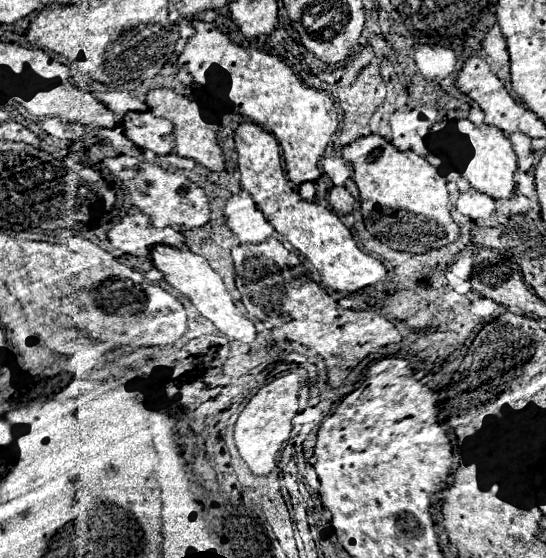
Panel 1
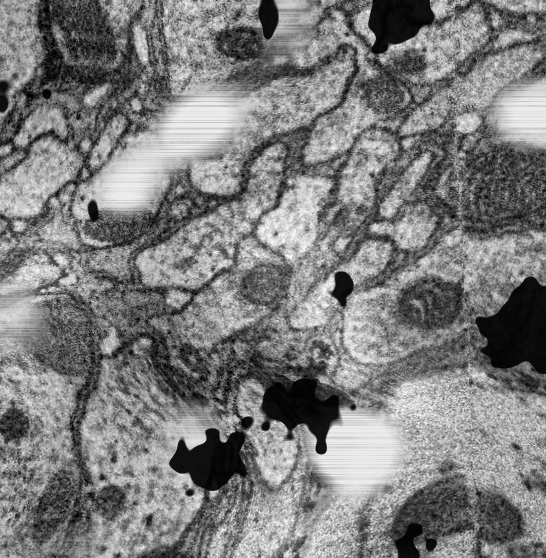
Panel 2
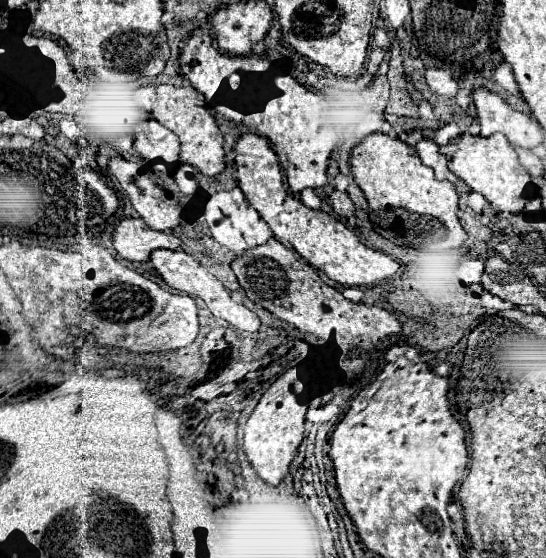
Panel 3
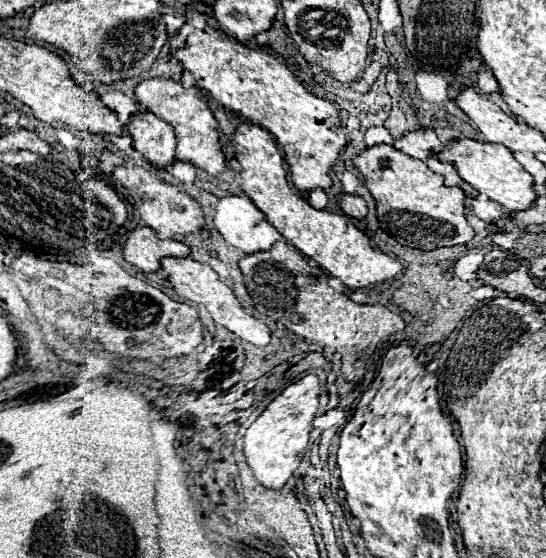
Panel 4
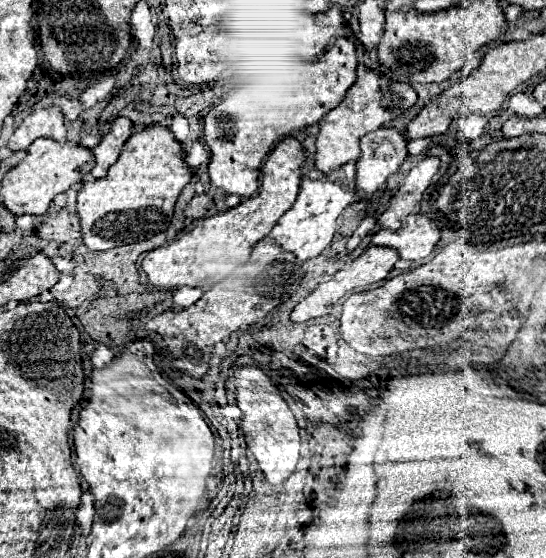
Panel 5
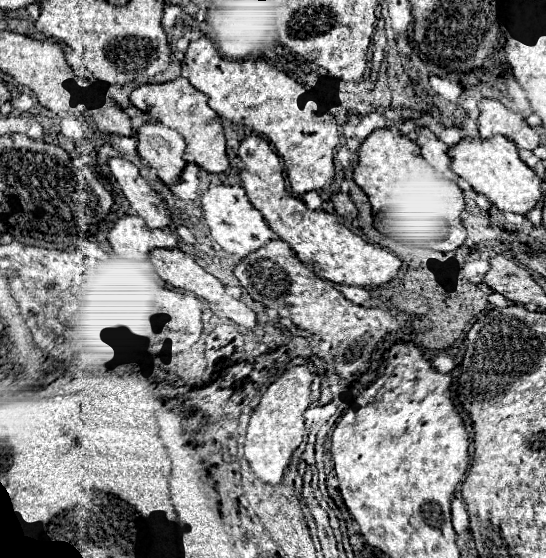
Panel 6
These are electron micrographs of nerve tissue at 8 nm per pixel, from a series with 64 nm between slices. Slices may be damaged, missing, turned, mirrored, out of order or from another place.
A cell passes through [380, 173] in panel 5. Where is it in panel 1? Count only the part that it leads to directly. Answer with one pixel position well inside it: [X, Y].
[153, 133]

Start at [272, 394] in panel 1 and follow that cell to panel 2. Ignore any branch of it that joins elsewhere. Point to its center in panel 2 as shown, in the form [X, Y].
[273, 443]

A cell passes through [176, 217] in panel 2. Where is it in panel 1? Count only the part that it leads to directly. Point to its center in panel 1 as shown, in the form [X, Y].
[341, 198]

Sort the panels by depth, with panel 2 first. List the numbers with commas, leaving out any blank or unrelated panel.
2, 5, 6, 3, 4, 1

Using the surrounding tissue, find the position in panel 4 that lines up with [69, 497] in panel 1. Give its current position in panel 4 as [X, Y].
[60, 489]

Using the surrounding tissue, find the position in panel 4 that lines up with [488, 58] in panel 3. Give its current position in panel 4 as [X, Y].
[475, 71]

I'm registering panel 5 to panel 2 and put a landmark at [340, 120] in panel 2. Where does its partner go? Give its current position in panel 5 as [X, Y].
[343, 120]

